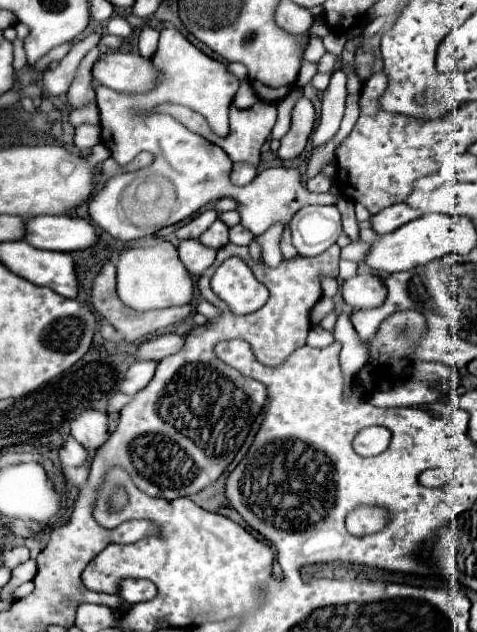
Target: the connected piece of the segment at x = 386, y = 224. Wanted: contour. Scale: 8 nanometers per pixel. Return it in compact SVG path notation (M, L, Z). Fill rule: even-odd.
M396 203L396 205L386 207L380 213L372 215L370 223L372 223L372 229L376 231L376 235L386 235L386 233L392 233L394 229L410 223L416 217L420 217L418 209L412 209L404 203Z

